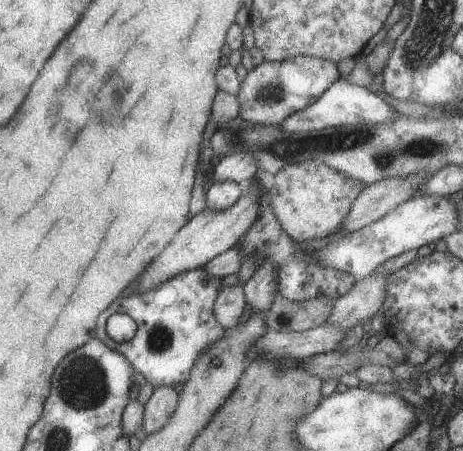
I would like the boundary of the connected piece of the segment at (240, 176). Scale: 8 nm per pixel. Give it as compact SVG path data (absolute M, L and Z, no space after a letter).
M238 152L221 157L215 164L212 174L212 182L231 181L237 184L245 184L257 174L255 159L249 154Z

